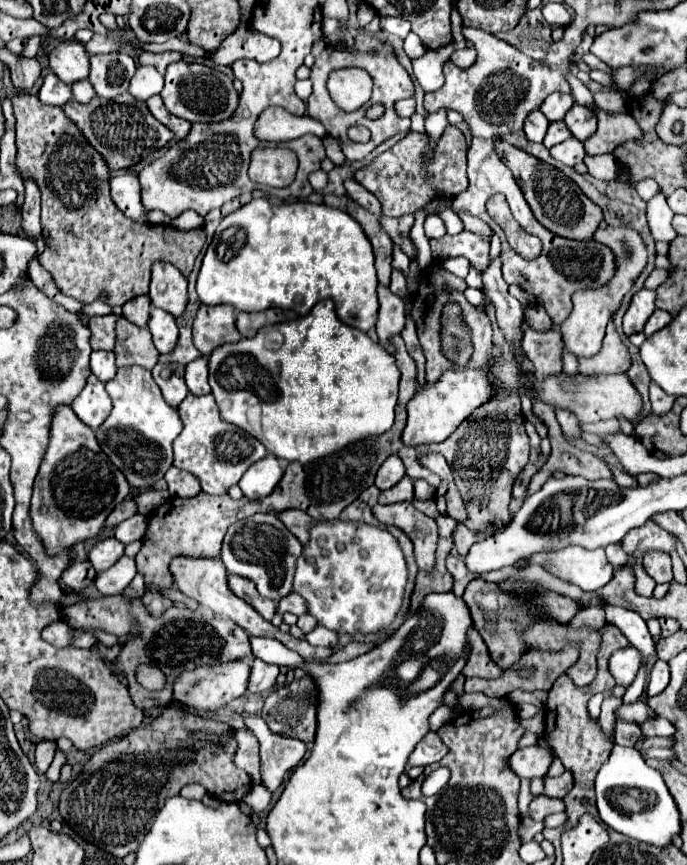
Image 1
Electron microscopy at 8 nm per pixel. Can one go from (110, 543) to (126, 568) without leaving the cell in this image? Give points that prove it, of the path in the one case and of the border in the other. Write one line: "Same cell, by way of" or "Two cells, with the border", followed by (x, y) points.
Two cells, with the border (97, 574), (103, 573), (104, 571), (106, 571), (106, 569), (113, 567), (118, 562), (118, 559), (121, 559), (125, 555)

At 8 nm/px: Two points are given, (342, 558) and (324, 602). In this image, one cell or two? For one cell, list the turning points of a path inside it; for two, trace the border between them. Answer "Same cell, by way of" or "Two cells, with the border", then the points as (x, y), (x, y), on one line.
Same cell, by way of (337, 581)

